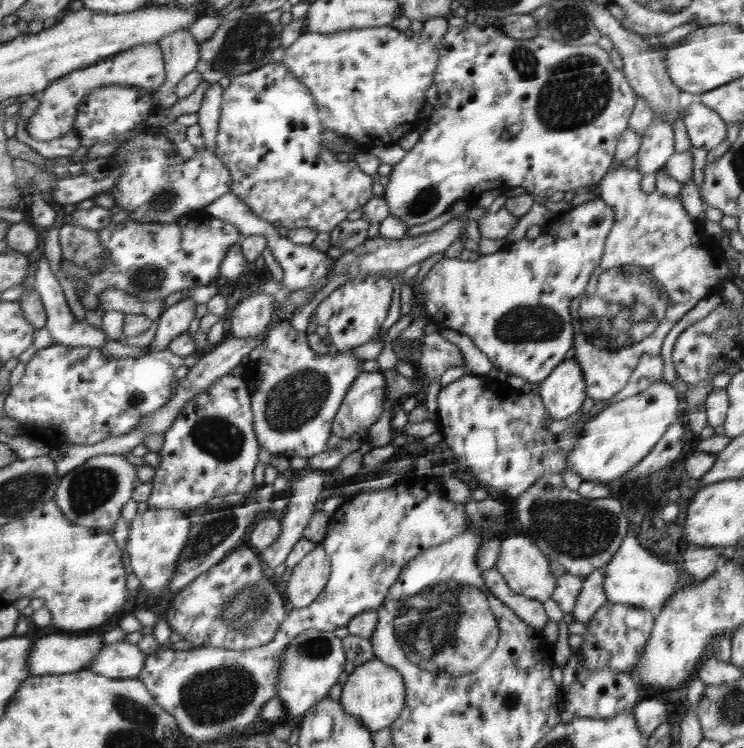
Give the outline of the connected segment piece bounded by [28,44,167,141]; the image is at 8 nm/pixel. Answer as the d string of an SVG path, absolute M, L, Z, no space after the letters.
M157 44L132 46L131 49L115 54L114 57L104 58L94 65L75 70L74 73L54 81L42 94L42 106L38 114L30 122L28 131L32 140L56 141L75 128L76 118L79 116L83 104L93 92L102 86L122 84L128 88L148 90L148 94L162 88L166 84L166 59L162 48Z

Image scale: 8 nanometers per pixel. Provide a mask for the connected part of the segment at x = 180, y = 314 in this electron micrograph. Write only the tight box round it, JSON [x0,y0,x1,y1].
[148,294,194,351]

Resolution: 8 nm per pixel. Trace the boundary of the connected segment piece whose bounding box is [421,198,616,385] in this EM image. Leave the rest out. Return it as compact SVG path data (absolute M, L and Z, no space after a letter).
M600 198L587 201L557 215L534 239L524 237L493 254L481 255L474 261L444 257L422 281L422 297L429 321L439 329L457 330L467 335L493 366L509 376L535 385L545 380L572 347L574 328L570 312L572 298L580 296L590 274L598 268L607 238L615 226L615 207Z

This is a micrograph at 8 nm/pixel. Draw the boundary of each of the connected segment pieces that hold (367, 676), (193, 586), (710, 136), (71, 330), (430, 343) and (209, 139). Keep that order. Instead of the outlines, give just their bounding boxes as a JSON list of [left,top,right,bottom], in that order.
[[336,658,406,732],[166,544,289,651],[684,98,726,150],[36,253,109,347],[417,332,466,381],[198,84,223,151]]

